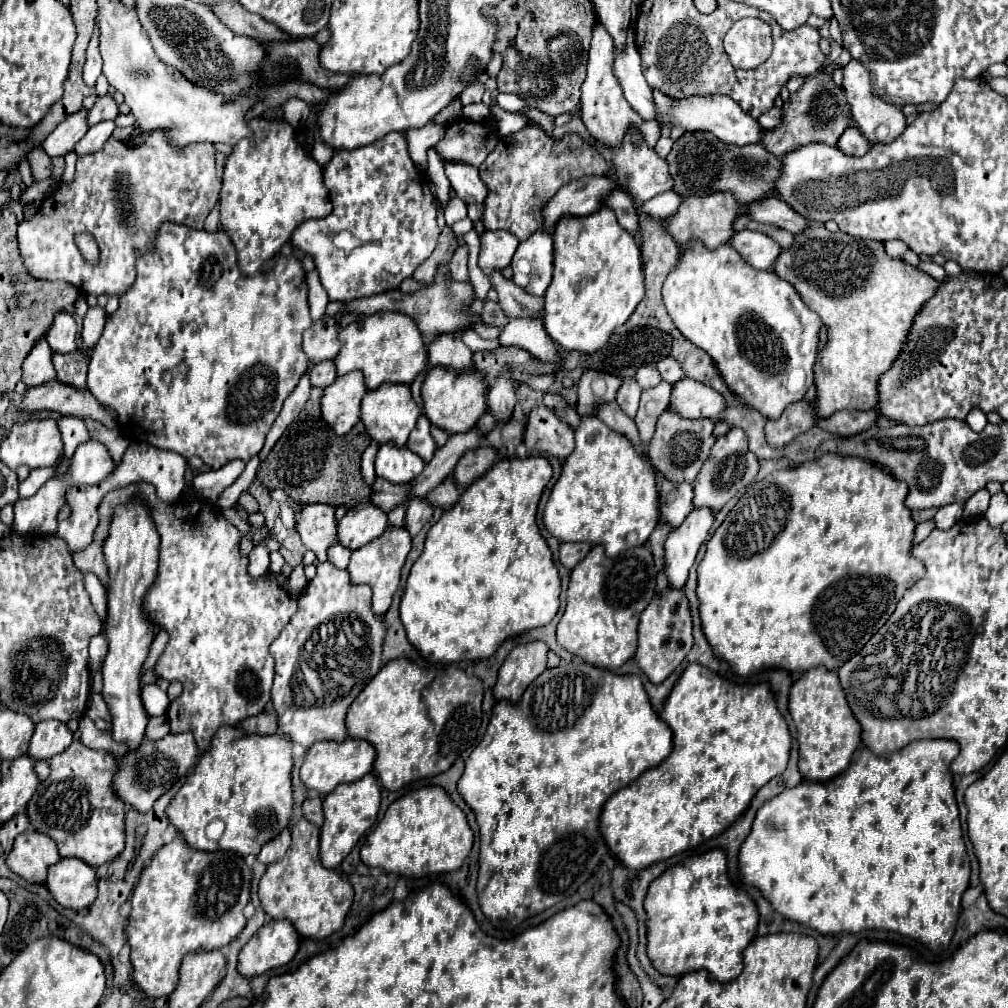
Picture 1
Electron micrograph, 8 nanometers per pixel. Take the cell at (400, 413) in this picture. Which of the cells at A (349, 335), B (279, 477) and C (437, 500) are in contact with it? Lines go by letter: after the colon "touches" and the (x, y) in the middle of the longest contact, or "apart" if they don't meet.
A: touches (388, 382)
B: touches (365, 429)
C: apart

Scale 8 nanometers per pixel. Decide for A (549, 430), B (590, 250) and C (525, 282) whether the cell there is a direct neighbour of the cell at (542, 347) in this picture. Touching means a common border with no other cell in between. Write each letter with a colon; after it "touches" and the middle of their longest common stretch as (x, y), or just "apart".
A: apart
B: touches (547, 333)
C: apart

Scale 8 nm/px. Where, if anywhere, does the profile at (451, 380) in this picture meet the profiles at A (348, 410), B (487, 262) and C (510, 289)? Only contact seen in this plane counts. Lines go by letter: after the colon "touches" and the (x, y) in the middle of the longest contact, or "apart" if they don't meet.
A: apart
B: apart
C: apart

